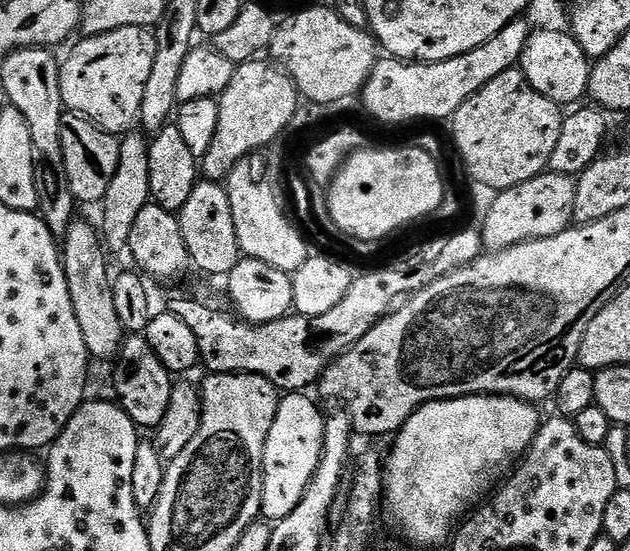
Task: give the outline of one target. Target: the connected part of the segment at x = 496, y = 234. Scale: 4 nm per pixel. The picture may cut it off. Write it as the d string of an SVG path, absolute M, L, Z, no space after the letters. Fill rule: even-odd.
M549 170L541 172L528 182L520 182L520 186L499 191L499 197L492 210L480 224L482 243L487 249L501 250L529 240L552 238L574 224L575 206L575 177Z

